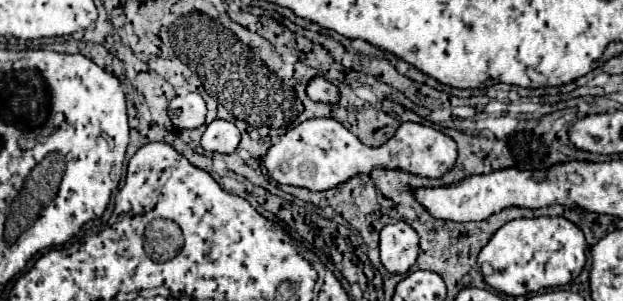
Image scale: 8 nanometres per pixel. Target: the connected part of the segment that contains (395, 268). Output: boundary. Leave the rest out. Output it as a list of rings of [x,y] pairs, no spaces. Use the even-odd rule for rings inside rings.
[[[388,223],[380,231],[380,259],[390,273],[406,273],[418,257],[418,235],[404,223]]]

